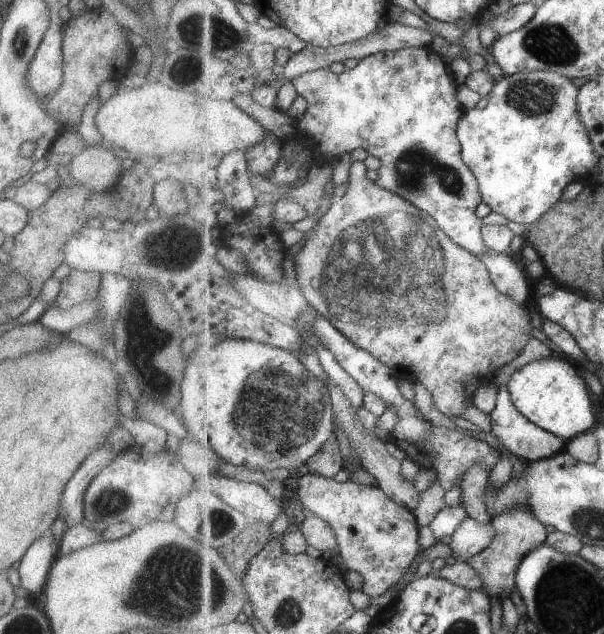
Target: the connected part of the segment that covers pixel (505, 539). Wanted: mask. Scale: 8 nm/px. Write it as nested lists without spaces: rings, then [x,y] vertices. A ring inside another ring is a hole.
[[[518,505],[514,509],[506,509],[500,517],[491,520],[491,523],[496,529],[494,541],[490,543],[490,547],[487,547],[478,555],[470,557],[466,563],[470,567],[474,567],[474,571],[478,571],[482,576],[484,593],[488,593],[490,599],[497,599],[499,604],[501,604],[504,591],[510,589],[510,595],[512,595],[514,590],[517,589],[516,575],[518,575],[518,567],[520,567],[522,559],[532,549],[536,549],[538,545],[545,544],[551,529],[546,527],[542,521],[538,521],[538,517],[526,505]]]

